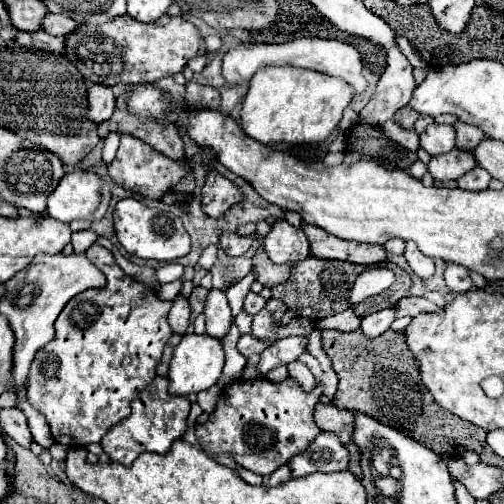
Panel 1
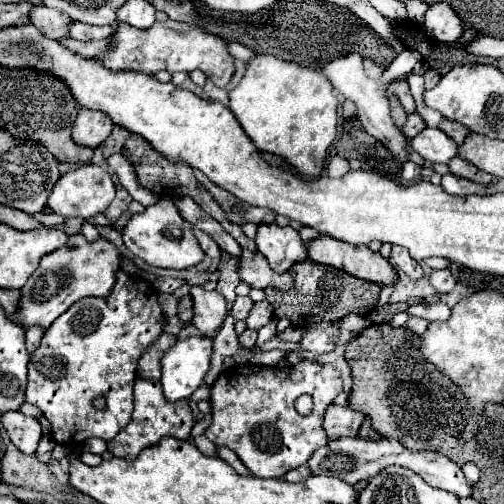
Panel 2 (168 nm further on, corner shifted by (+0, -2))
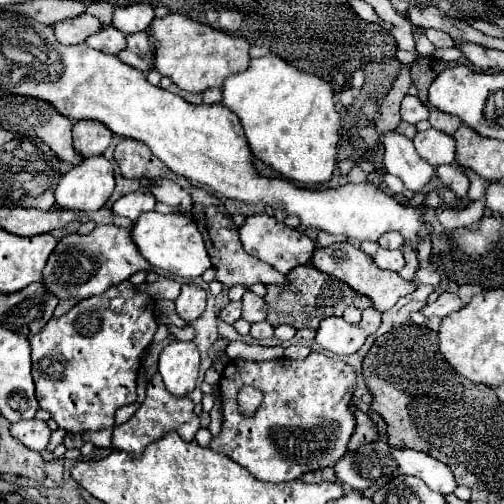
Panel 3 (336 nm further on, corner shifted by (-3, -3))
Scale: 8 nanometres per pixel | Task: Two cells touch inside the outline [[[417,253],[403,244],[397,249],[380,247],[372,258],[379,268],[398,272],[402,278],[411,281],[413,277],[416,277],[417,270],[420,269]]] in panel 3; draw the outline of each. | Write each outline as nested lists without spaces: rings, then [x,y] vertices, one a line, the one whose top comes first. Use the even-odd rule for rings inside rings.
[[[402,245],[402,250],[405,258],[405,266],[402,271],[399,271],[399,275],[405,280],[411,281],[413,277],[416,277],[417,270],[420,269],[420,264],[418,262],[418,252],[413,251],[410,247]]]
[[[380,247],[372,258],[379,268],[398,273],[402,271],[406,263],[402,247],[397,249],[384,249]]]

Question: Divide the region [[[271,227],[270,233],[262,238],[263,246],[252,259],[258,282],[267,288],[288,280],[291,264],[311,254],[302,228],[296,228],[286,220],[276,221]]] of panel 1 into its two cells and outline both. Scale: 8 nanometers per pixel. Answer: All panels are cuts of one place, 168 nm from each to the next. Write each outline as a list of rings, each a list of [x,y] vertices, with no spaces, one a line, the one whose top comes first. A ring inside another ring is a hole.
[[[286,220],[276,221],[271,227],[262,242],[272,262],[291,265],[311,254],[302,228],[296,228]]]
[[[264,246],[256,251],[252,264],[257,280],[263,287],[272,288],[290,278],[291,265],[272,262]]]

